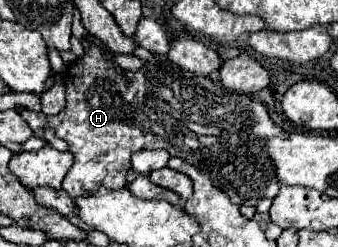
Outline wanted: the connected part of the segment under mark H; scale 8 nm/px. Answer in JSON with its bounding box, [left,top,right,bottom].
[22,46,286,206]

